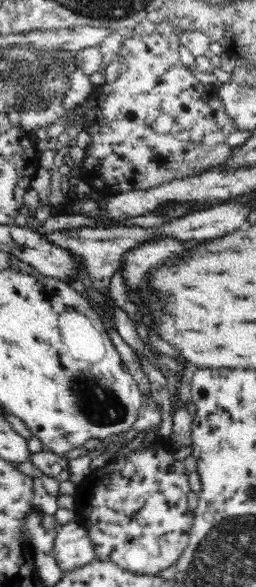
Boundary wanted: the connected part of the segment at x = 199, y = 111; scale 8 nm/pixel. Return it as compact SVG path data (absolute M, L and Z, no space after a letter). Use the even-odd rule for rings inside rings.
M161 18L160 22L156 25L154 31L149 35L136 34L130 39L126 39L122 43L122 49L120 49L120 55L117 60L121 63L121 72L118 79L114 82L103 82L97 80L93 93L90 94L84 102L80 104L80 113L83 118L83 125L85 130L90 134L91 141L88 143L86 149L83 151L84 159L78 162L79 173L76 173L79 180L85 181L91 187L92 191L98 193L101 196L113 196L120 192L130 192L134 190L146 190L156 185L162 185L163 183L175 180L176 178L181 179L190 175L197 164L197 161L203 156L208 157L208 168L212 166L220 166L228 161L231 157L230 149L216 149L218 143L224 143L226 137L236 131L237 126L233 122L233 119L226 113L225 105L210 105L208 103L208 97L206 97L206 89L204 85L194 76L191 71L186 69L186 65L179 59L178 45L184 41L182 36L183 32L176 26L171 19ZM158 67L164 67L164 73L168 71L168 75L180 75L176 81L156 81L156 79L166 79L162 77L162 73L158 73Z

